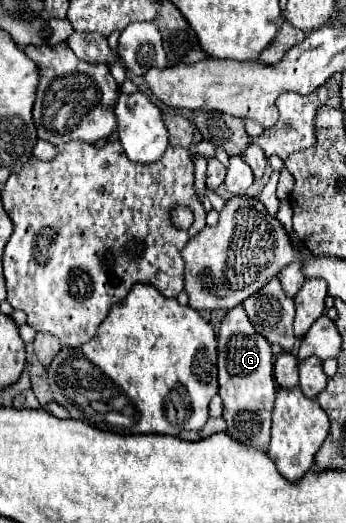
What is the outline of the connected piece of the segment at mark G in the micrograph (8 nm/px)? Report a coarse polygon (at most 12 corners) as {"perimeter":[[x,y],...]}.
{"perimeter":[[243,306],[219,326],[227,434],[269,450],[271,344]]}

